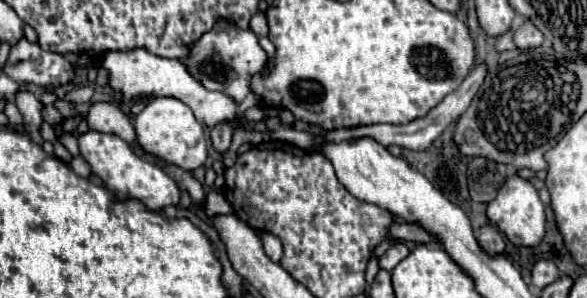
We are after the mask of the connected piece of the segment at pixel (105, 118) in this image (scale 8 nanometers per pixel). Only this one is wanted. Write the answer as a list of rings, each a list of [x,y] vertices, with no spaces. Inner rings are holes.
[[[112,102],[94,104],[86,114],[86,122],[90,130],[116,134],[126,142],[136,142],[134,126],[130,124],[130,120],[126,118],[126,114],[120,110],[118,104],[112,104]]]

